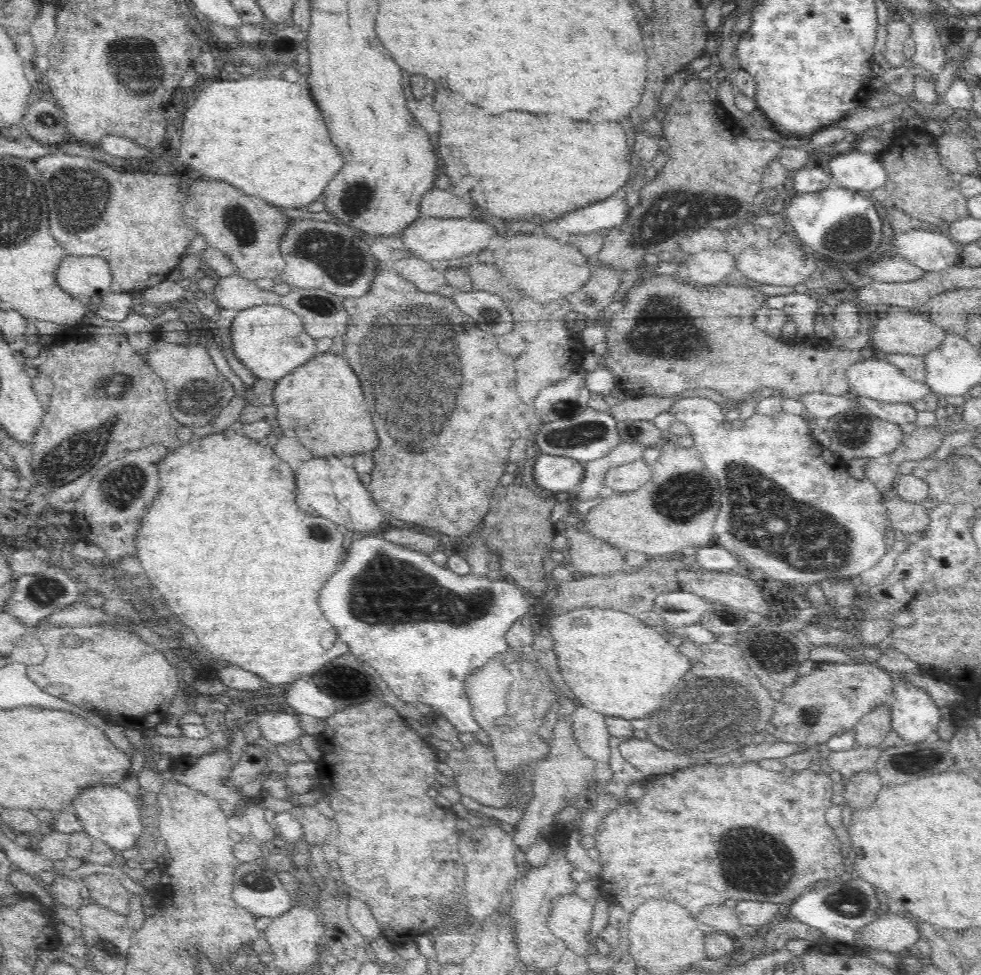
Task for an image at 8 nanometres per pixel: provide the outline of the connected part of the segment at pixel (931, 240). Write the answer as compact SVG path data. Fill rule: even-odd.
M923 229L898 233L893 244L896 254L925 272L944 270L956 265L963 246L948 237L945 232Z

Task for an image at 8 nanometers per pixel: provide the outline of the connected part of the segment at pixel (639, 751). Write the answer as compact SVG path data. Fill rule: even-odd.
M627 737L618 747L622 758L639 768L648 779L688 768L694 761L686 756L688 753L676 754L672 750L660 748L648 738Z

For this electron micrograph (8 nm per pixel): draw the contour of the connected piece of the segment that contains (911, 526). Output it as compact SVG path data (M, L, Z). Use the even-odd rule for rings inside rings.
M892 495L885 502L885 507L893 528L898 528L904 535L921 535L930 524L928 502L906 502Z

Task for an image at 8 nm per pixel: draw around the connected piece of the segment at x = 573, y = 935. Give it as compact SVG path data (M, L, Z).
M576 894L560 896L554 900L548 928L567 949L578 955L598 954L596 945L588 943L588 932L593 919L594 904L591 900L582 900Z

